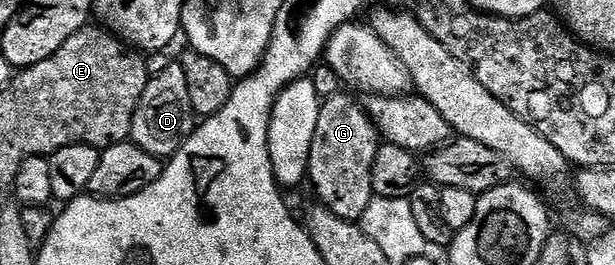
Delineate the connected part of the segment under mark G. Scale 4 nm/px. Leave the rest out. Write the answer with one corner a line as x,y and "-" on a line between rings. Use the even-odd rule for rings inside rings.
337,93
323,100
318,113
318,125
314,128
314,141
310,141
310,157
308,158
308,179
316,190
321,204
334,212
340,219
349,221
363,220
366,209
372,200
372,166
374,153
378,146
378,132
372,124
367,110
356,99
345,93

